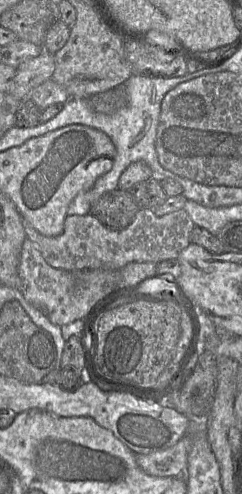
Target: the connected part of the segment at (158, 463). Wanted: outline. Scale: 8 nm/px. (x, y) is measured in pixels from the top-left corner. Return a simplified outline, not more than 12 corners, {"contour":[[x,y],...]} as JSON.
{"contour":[[192,436],[136,454],[152,476],[185,478]]}

